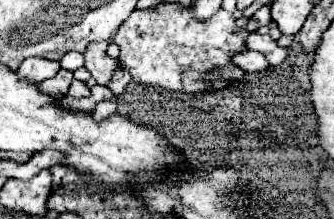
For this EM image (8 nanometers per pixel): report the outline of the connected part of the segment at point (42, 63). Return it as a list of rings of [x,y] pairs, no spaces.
[[[33,57],[33,59],[25,59],[19,69],[17,69],[17,75],[19,77],[25,77],[29,81],[45,81],[49,77],[55,77],[57,71],[61,69],[59,61],[47,61],[47,59],[39,59],[39,57]]]

